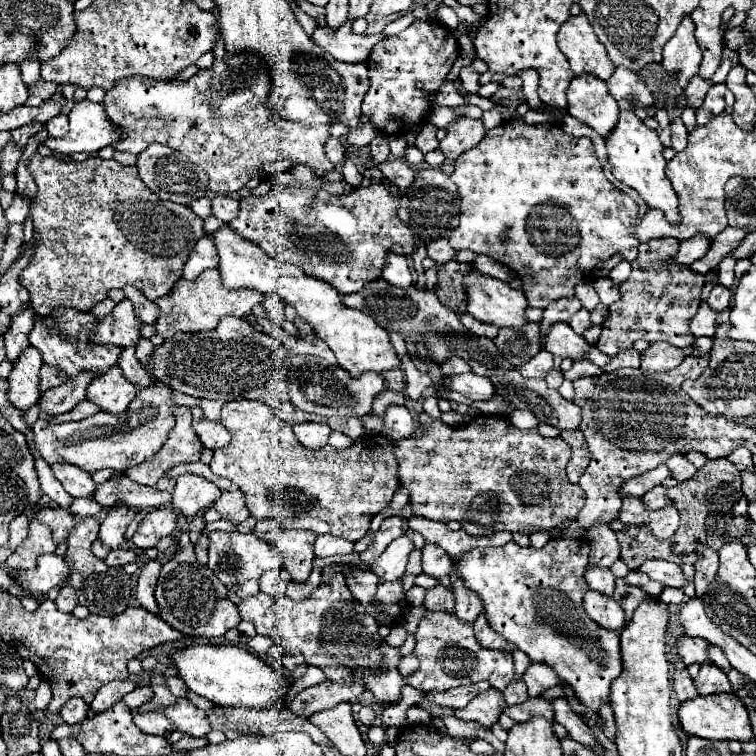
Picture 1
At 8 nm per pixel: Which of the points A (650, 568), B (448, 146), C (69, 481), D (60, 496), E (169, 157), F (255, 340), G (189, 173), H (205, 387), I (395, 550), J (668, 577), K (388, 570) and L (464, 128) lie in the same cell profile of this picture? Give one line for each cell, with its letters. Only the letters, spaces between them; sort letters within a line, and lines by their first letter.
A J
B L
C
D
E G
F H
I K

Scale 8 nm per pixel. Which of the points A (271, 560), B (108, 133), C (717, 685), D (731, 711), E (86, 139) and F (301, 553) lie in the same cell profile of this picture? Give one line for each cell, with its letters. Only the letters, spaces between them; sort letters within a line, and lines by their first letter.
A
B E
C
D
F

